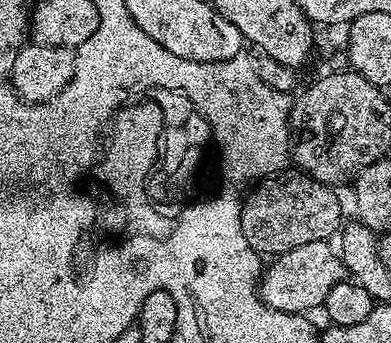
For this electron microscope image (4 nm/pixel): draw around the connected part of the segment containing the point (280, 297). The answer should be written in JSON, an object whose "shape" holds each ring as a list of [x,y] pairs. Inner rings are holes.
{"shape":[[[328,241],[308,242],[306,246],[297,246],[297,250],[280,252],[272,264],[266,265],[257,291],[259,299],[270,308],[279,312],[311,314],[314,308],[322,309],[329,298],[329,290],[345,278],[345,267],[342,255],[331,252]]]}

